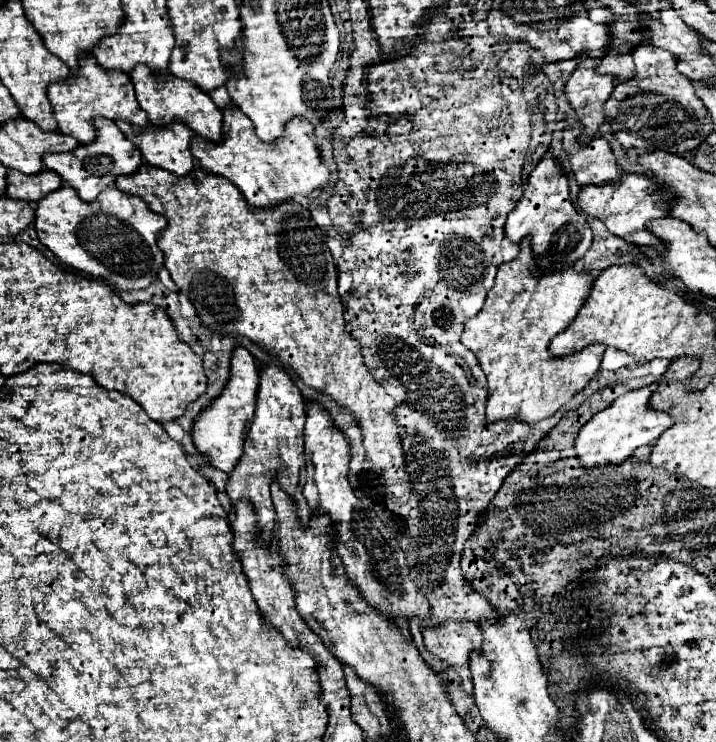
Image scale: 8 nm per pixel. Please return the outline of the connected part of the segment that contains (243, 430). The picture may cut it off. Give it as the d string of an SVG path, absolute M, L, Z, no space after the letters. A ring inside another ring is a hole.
M236 347L230 359L230 377L222 393L206 405L192 425L192 441L196 451L208 459L208 463L220 471L230 473L232 467L240 461L240 453L246 441L248 427L252 425L254 405L256 405L256 391L258 391L258 367L254 357L244 349Z

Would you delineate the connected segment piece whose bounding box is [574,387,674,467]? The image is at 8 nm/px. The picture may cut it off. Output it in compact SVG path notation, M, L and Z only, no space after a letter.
M642 387L630 393L624 393L610 407L596 413L580 429L574 447L580 453L578 459L584 463L584 467L598 467L604 463L622 463L626 457L632 455L632 451L658 439L658 435L662 435L668 427L674 425L674 419L668 413L654 411L650 407L652 393L654 393L652 387Z

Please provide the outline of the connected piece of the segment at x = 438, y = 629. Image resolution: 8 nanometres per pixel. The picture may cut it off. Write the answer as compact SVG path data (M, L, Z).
M448 619L440 625L422 627L426 649L444 659L458 675L462 675L462 689L472 693L472 675L468 667L468 653L480 649L482 631L476 623L466 619Z

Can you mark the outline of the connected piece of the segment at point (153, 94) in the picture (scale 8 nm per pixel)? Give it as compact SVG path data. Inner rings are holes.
M144 63L136 65L132 69L130 81L136 89L136 99L138 99L140 107L146 111L148 121L152 125L168 125L170 121L180 119L200 137L220 143L220 139L222 139L222 111L214 105L214 101L204 91L200 91L200 87L196 87L194 83L188 83L184 79L176 79L170 71L156 73L156 71L148 69Z

